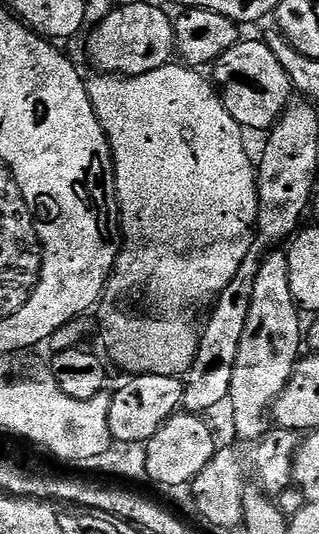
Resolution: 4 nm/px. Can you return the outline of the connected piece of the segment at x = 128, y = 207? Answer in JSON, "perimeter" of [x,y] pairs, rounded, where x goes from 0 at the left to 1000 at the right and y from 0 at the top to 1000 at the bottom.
{"perimeter":[[[530,116],[495,131],[470,131],[470,139],[442,142],[357,142],[348,139],[288,139],[273,144],[276,182],[295,199],[313,234],[339,253],[339,270],[351,275],[351,303],[364,311],[364,380],[376,384],[376,433],[382,436],[382,470],[364,485],[364,507],[339,524],[335,545],[414,547],[423,539],[455,539],[464,554],[505,577],[492,592],[411,592],[401,584],[339,584],[307,599],[307,614],[326,620],[326,644],[354,674],[376,685],[389,700],[455,704],[458,700],[508,700],[511,704],[561,704],[599,697],[614,669],[621,614],[574,592],[577,577],[602,577],[636,562],[661,564],[690,552],[746,513],[746,498],[759,498],[771,476],[790,466],[790,444],[803,425],[809,401],[809,356],[803,354],[806,309],[777,294],[777,277],[765,272],[768,242],[755,240],[734,221],[721,221],[721,206],[708,206],[699,185],[671,163],[668,152],[624,142],[618,129],[580,124],[564,116]]]}

